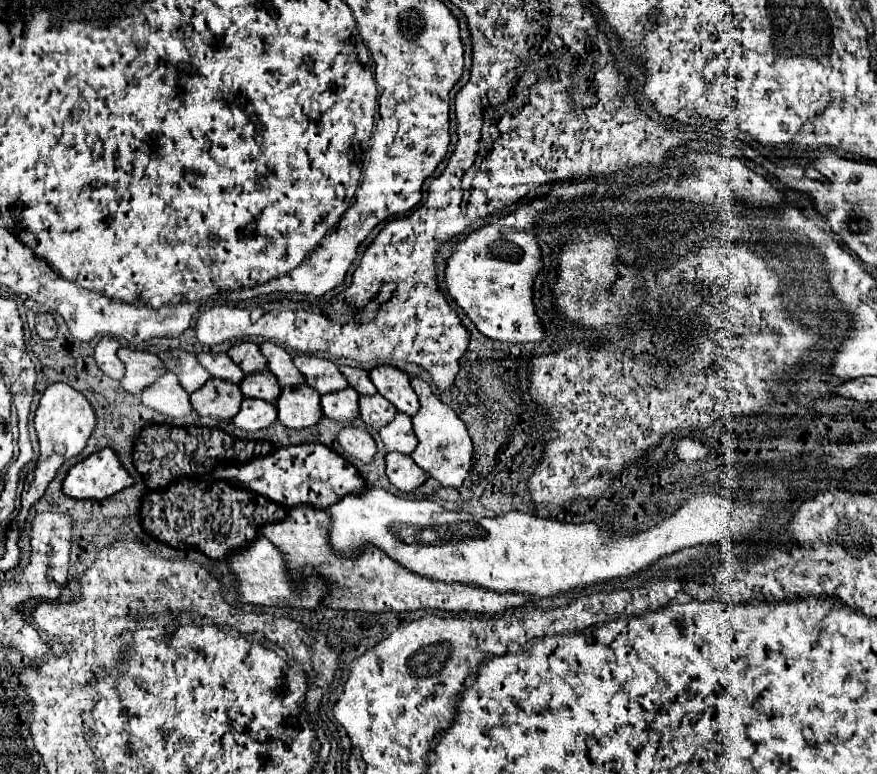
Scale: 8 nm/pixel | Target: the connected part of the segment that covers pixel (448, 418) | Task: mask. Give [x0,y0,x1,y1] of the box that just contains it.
[411,376,473,488]

